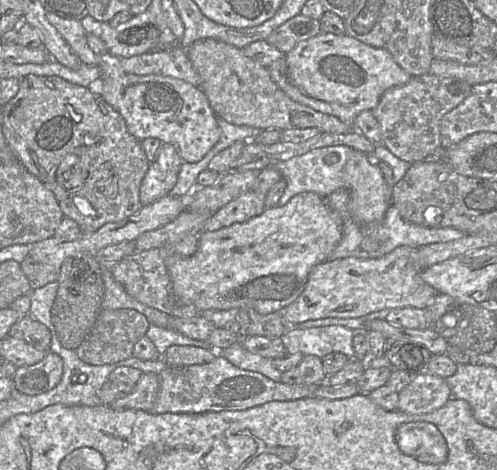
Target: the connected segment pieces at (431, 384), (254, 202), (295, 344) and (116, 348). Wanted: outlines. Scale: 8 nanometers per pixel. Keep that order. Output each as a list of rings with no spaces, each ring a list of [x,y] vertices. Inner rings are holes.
[[[429,372],[416,374],[413,380],[398,392],[398,411],[407,414],[425,414],[443,407],[452,397],[444,378]]]
[[[252,190],[244,192],[211,215],[205,222],[203,231],[214,231],[234,223],[245,222],[260,215],[265,209],[265,196]]]
[[[342,325],[295,328],[289,327],[281,336],[287,354],[302,353],[322,359],[334,352],[345,354],[349,359],[355,358],[353,348],[354,330]]]
[[[132,309],[101,311],[85,340],[75,350],[79,359],[90,365],[117,364],[133,356],[136,342],[146,335],[150,323]]]

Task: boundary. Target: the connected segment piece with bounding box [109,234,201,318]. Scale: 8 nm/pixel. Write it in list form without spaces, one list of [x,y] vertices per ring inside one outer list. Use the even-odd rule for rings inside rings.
[[[200,234],[186,236],[182,240],[163,247],[148,250],[137,250],[118,262],[109,265],[114,278],[124,287],[125,291],[139,302],[157,309],[170,317],[191,318],[201,315],[194,306],[180,303],[172,291],[172,283],[167,267],[167,260],[172,256],[188,257],[195,253]]]

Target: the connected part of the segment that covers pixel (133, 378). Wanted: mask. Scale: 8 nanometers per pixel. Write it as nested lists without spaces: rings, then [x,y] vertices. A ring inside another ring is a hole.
[[[117,366],[107,377],[103,386],[98,390],[98,398],[104,405],[111,405],[119,398],[130,394],[143,373],[133,367]]]

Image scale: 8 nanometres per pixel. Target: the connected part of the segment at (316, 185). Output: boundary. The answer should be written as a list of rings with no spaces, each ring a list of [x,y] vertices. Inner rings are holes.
[[[326,146],[309,151],[308,153],[295,156],[286,161],[275,161],[270,166],[278,170],[287,185],[280,200],[279,207],[286,205],[294,196],[304,193],[313,192],[322,197],[327,197],[333,192],[345,188],[344,167],[354,149],[344,146]],[[331,154],[338,155],[338,161],[334,164],[327,164],[325,157]]]

